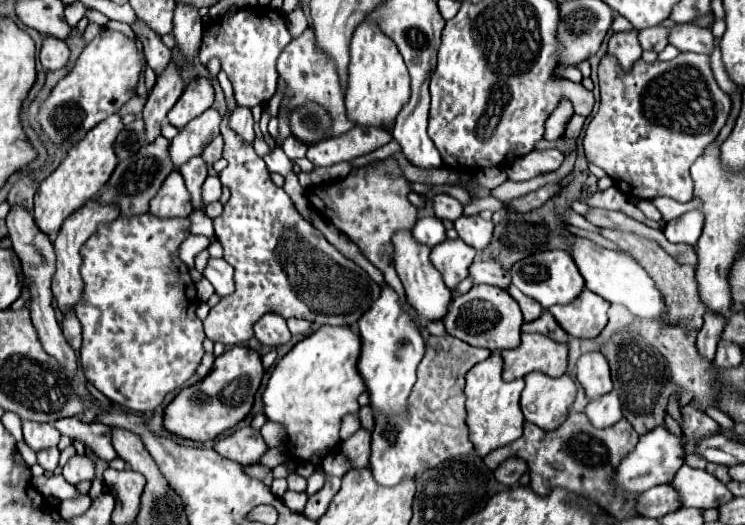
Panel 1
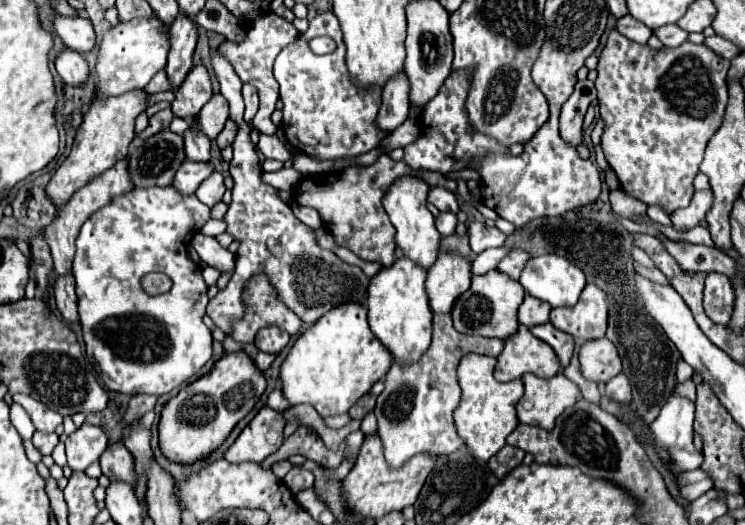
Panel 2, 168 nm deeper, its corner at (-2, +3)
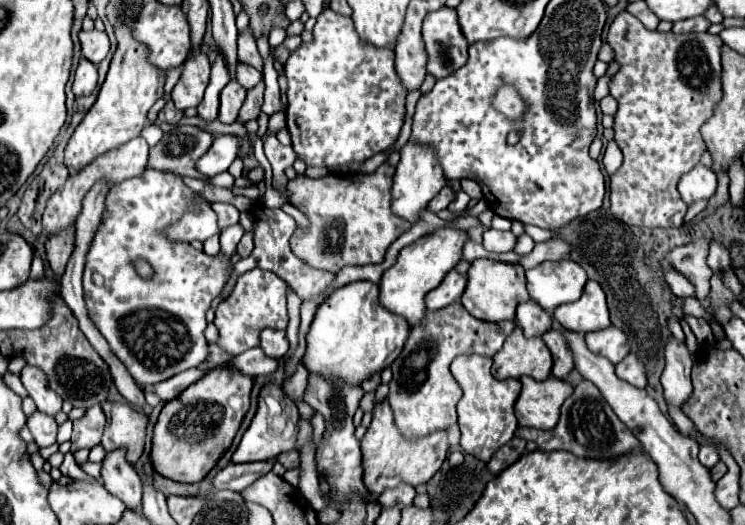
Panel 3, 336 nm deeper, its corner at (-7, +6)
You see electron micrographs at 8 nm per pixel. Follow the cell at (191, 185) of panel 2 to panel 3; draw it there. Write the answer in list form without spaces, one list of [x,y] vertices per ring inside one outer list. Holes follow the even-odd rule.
[[[217,135],[211,149],[199,159],[197,169],[209,177],[223,173],[239,153],[239,139],[235,135]]]

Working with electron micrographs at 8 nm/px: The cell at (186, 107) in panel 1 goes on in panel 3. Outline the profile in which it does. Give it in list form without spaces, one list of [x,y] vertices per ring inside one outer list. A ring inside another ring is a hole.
[[[195,51],[185,63],[177,85],[171,91],[171,99],[177,109],[197,107],[203,99],[203,91],[209,83],[209,59],[205,53]]]

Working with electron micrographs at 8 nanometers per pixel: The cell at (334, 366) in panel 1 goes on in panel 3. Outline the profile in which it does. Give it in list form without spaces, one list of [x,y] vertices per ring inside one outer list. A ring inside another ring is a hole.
[[[355,281],[335,289],[315,313],[307,333],[307,371],[323,377],[337,377],[347,383],[361,383],[363,379],[381,373],[401,353],[409,335],[405,317],[393,315],[379,303],[379,285],[371,281]]]

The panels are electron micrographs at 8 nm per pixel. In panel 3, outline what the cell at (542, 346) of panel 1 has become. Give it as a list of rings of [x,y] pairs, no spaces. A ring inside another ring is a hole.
[[[517,327],[509,339],[505,339],[503,349],[493,355],[491,373],[495,379],[523,377],[529,375],[537,381],[543,381],[551,375],[553,359],[547,345],[541,339],[527,339]]]

